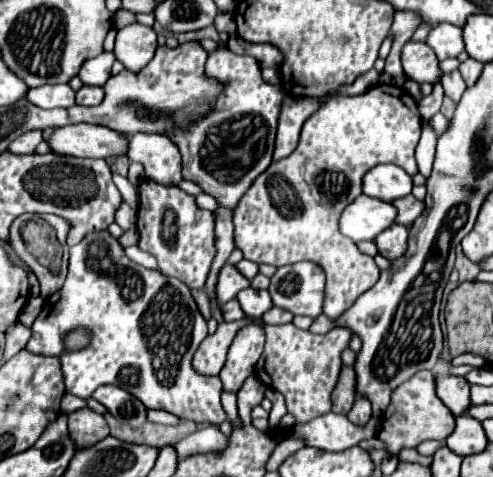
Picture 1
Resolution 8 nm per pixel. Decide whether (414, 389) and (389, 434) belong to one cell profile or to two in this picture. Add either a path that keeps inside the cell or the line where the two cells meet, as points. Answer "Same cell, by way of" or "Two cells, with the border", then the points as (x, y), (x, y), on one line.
Same cell, by way of (424, 395), (423, 413), (402, 426)

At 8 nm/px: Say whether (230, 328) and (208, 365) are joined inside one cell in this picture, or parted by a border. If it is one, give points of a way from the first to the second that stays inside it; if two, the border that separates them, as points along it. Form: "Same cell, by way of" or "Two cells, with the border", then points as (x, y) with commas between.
Same cell, by way of (217, 362)

